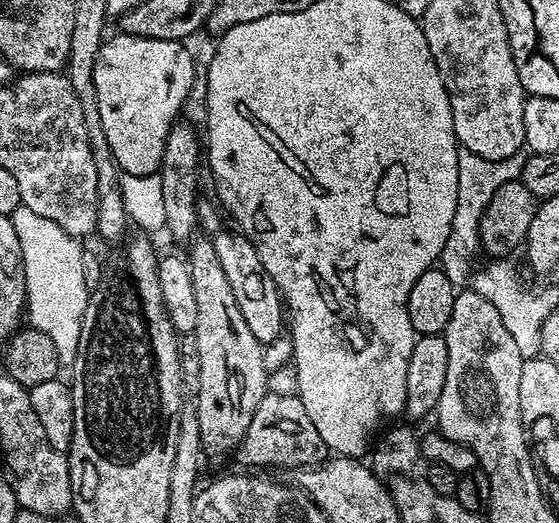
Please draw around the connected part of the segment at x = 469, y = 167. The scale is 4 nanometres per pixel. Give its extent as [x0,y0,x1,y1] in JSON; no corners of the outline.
[439,147,525,286]

